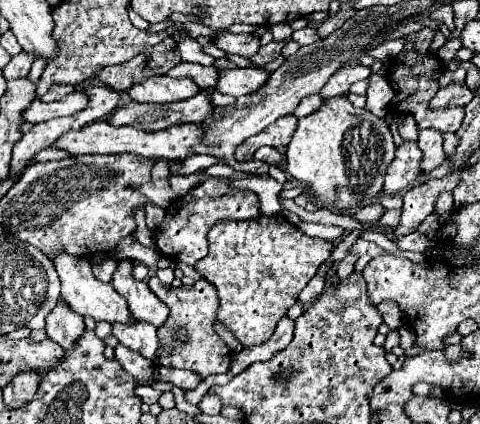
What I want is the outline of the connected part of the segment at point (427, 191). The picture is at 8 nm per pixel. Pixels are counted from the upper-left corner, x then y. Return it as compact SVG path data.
M455 171L455 173L449 173L441 179L429 179L421 185L415 185L411 187L405 195L403 195L403 213L401 213L401 221L399 225L395 227L393 235L397 237L405 237L413 231L417 231L417 227L421 225L421 221L433 213L435 209L435 203L437 203L437 197L443 193L443 191L453 191L459 183L459 177L461 177L461 171Z

